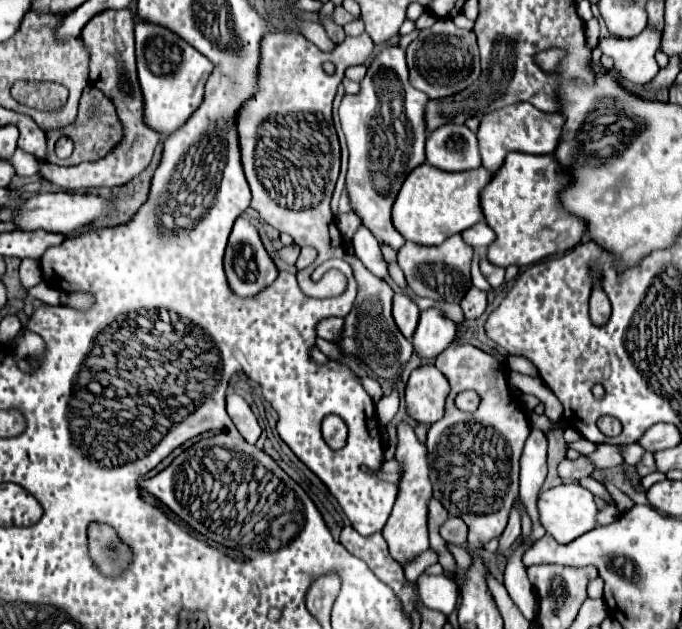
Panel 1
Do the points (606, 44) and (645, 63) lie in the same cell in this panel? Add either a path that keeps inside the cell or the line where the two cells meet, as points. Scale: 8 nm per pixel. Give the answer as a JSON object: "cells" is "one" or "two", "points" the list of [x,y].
{"cells":"one","points":[[627,51]]}

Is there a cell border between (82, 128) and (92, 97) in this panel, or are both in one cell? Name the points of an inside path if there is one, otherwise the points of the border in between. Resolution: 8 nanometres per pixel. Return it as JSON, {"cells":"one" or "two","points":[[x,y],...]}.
{"cells":"one","points":[[83,117]]}

